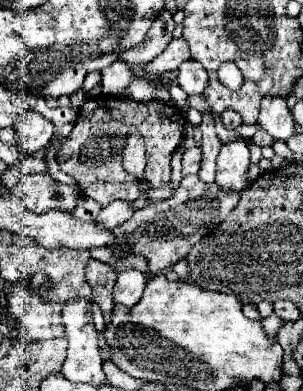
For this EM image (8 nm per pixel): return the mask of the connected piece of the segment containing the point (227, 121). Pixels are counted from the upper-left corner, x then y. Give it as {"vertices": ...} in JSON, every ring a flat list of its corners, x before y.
{"vertices":[[226,110,220,118,222,118,222,124,224,124,228,130,236,130,238,126,242,126,242,118,240,118,240,114,234,112,234,110]]}

